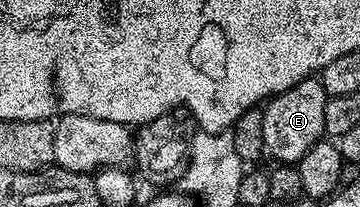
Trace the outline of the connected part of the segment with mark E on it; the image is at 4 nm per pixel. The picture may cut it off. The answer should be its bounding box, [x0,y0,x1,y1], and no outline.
[262,76,330,164]

